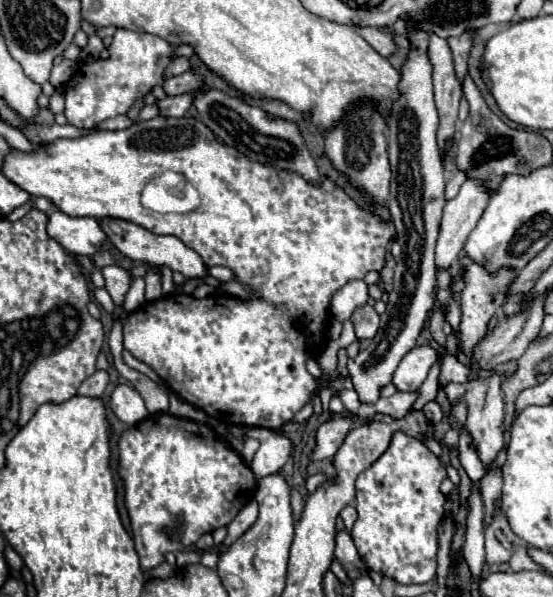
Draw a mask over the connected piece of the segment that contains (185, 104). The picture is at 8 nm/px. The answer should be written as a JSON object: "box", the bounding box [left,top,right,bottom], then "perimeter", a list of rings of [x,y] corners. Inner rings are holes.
{"box":[157,94,193,118],"perimeter":[[[183,94],[183,96],[167,96],[163,100],[157,100],[159,114],[165,118],[181,118],[189,106],[193,104],[193,94]]]}

